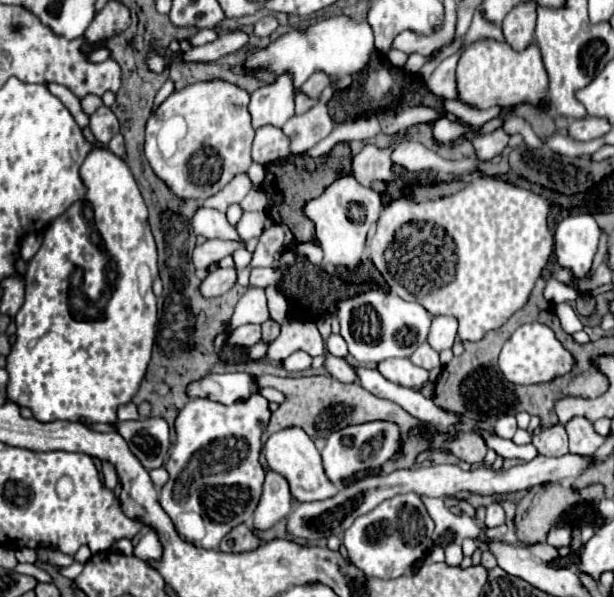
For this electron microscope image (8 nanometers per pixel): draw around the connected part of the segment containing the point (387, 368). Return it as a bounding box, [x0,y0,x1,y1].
[379,358,429,388]

